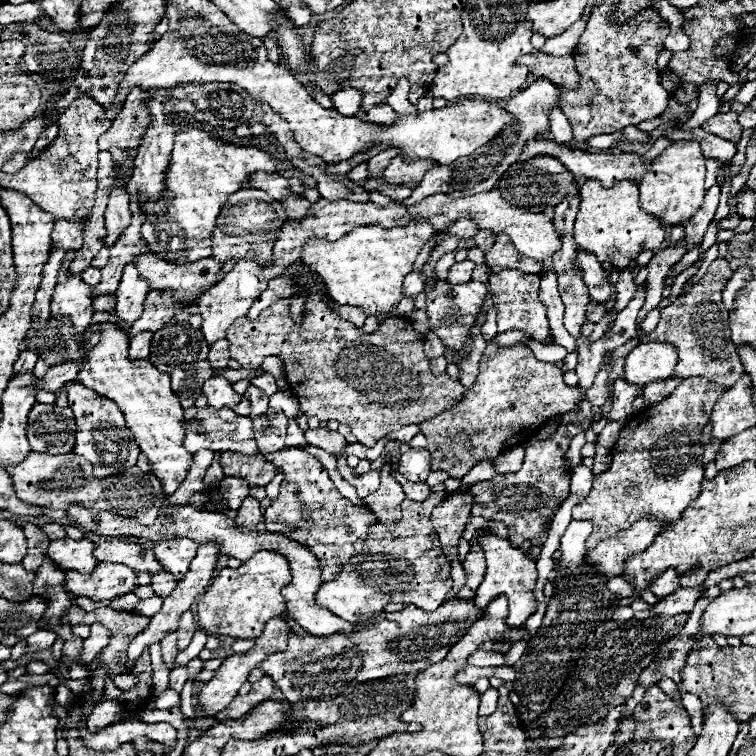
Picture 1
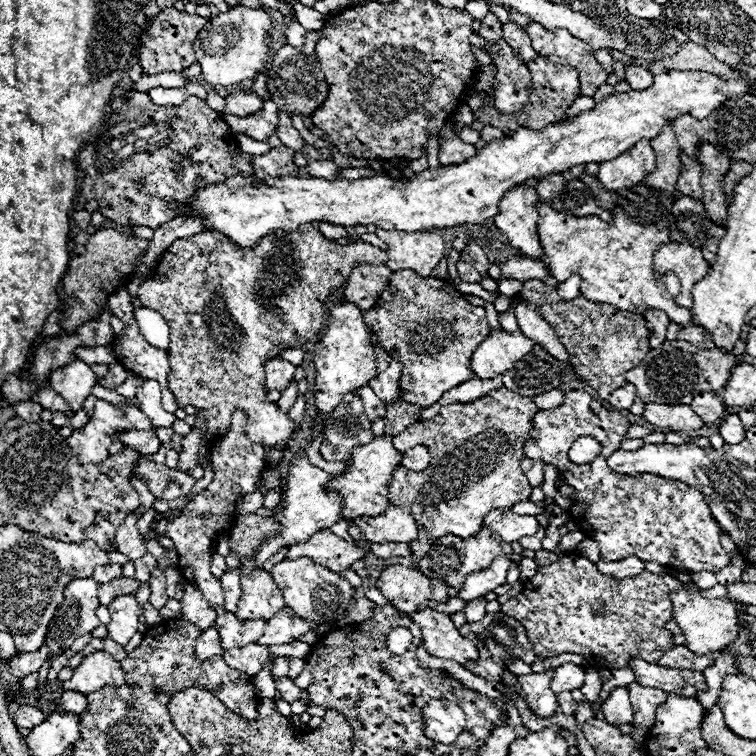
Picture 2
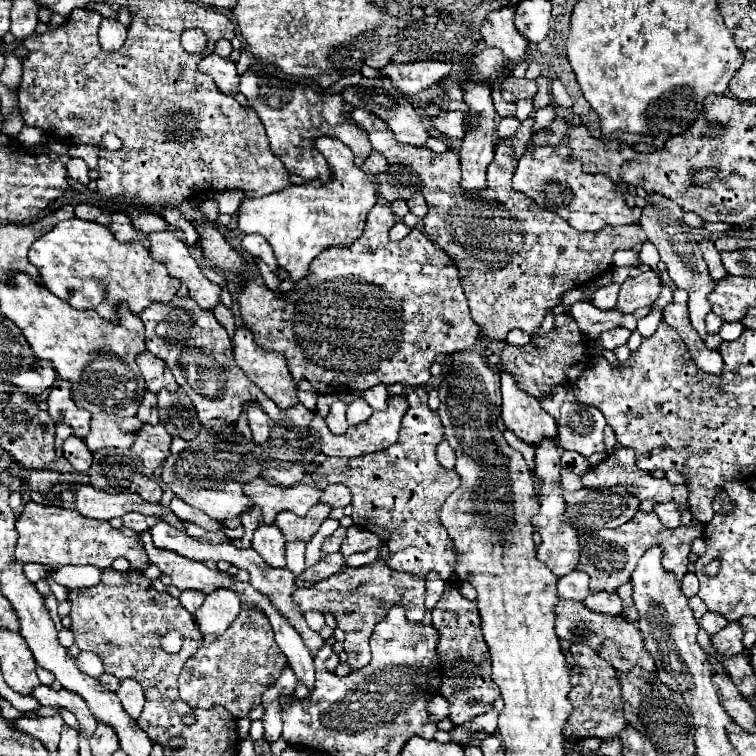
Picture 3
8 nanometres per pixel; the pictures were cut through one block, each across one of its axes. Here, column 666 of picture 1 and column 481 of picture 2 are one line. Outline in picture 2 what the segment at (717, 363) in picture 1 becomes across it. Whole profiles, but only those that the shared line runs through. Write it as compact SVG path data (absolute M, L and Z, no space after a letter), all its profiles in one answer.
M414 270L390 274L390 284L378 302L364 312L364 322L378 332L380 346L392 354L392 358L400 360L402 376L398 386L404 390L406 402L420 408L438 402L444 392L474 378L470 368L472 352L490 334L482 306L466 302L450 280L422 278Z

